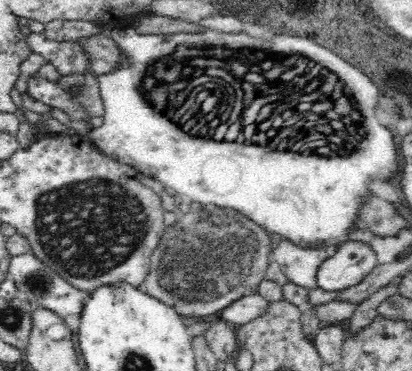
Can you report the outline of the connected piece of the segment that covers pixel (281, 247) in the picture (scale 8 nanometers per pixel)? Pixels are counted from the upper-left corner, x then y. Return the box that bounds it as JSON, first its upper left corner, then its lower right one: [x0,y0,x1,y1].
[271,236,330,289]

